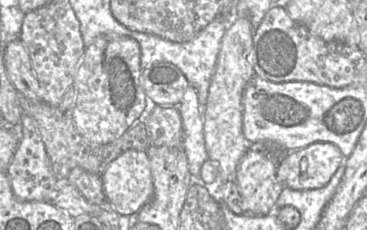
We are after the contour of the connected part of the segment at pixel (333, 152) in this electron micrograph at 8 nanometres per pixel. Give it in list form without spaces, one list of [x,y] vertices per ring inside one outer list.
[[[316,142],[290,151],[286,158],[285,186],[293,190],[322,188],[345,159],[340,149],[330,142]]]

